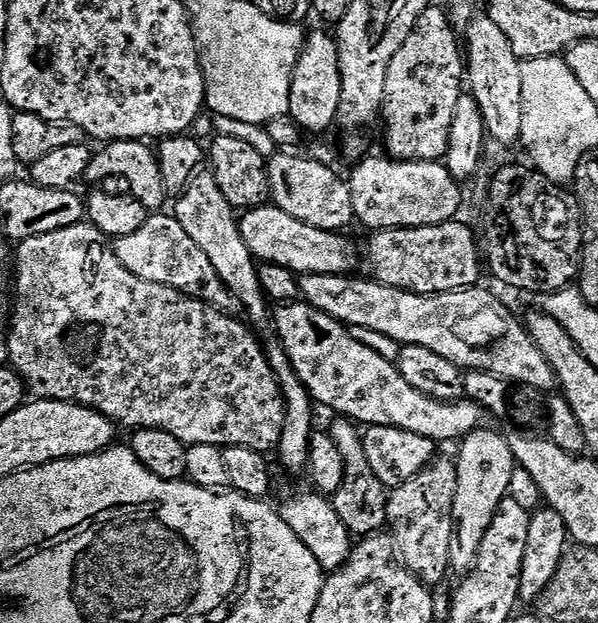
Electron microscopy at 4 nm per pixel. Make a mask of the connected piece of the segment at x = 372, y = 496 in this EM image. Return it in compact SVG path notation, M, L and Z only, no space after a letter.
M340 415L332 418L334 421L327 426L329 438L339 447L339 455L343 455L345 470L343 471L343 484L337 493L332 494L333 510L343 523L343 527L354 538L364 539L376 534L379 527L386 524L385 505L387 498L386 486L382 485L377 476L371 471L367 463L365 439L362 430L347 417Z

